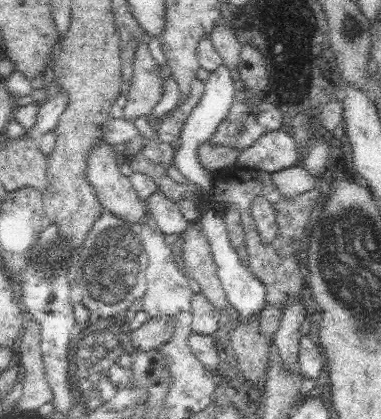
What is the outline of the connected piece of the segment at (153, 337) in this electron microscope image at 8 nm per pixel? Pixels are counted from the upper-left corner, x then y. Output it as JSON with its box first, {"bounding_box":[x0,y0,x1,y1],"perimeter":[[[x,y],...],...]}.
{"bounding_box":[130,317,174,351],"perimeter":[[[170,317],[148,319],[144,325],[140,325],[130,333],[130,343],[140,351],[152,351],[164,345],[172,337],[172,331],[174,331],[174,325]]]}

